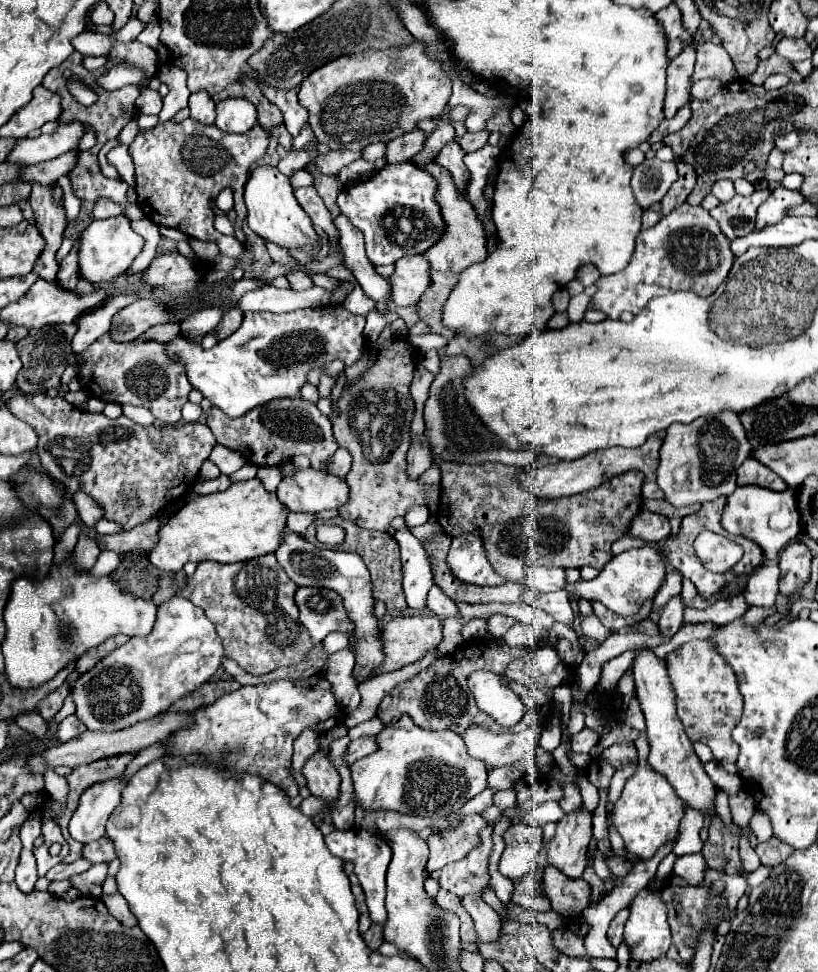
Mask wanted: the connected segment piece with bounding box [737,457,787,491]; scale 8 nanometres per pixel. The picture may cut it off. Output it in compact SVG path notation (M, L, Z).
M747 457L743 461L743 465L739 467L737 483L739 485L759 485L759 487L767 487L767 489L773 489L773 491L785 491L787 489L785 481L779 475L775 475L773 471L763 467L753 457Z

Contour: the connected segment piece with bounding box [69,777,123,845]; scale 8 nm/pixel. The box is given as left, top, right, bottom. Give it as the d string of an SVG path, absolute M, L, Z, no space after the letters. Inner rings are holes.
M109 779L105 783L95 783L89 787L81 799L79 807L69 821L69 833L79 843L91 843L105 835L105 823L111 811L119 805L123 779Z

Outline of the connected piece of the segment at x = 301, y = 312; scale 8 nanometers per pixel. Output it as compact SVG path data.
M327 305L319 309L297 309L291 313L245 313L245 319L241 327L229 335L227 339L219 341L213 349L205 351L199 343L191 343L185 337L177 337L175 341L167 343L167 353L175 359L179 359L185 365L187 377L195 389L199 389L205 399L209 399L215 407L219 407L229 417L239 417L251 411L253 407L259 407L263 403L269 403L271 399L293 399L295 395L301 395L303 385L307 383L307 373L311 369L323 369L335 359L345 361L345 365L357 363L365 355L365 317L349 313L343 305Z

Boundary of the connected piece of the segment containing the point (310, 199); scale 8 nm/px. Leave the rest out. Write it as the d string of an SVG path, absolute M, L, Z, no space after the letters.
M301 187L301 189L295 189L295 197L299 201L299 205L303 207L303 211L309 215L309 219L313 221L315 227L321 227L325 237L327 237L327 243L337 243L339 241L339 231L335 229L333 221L331 221L331 213L327 211L325 203L321 201L321 197L317 195L315 187Z

